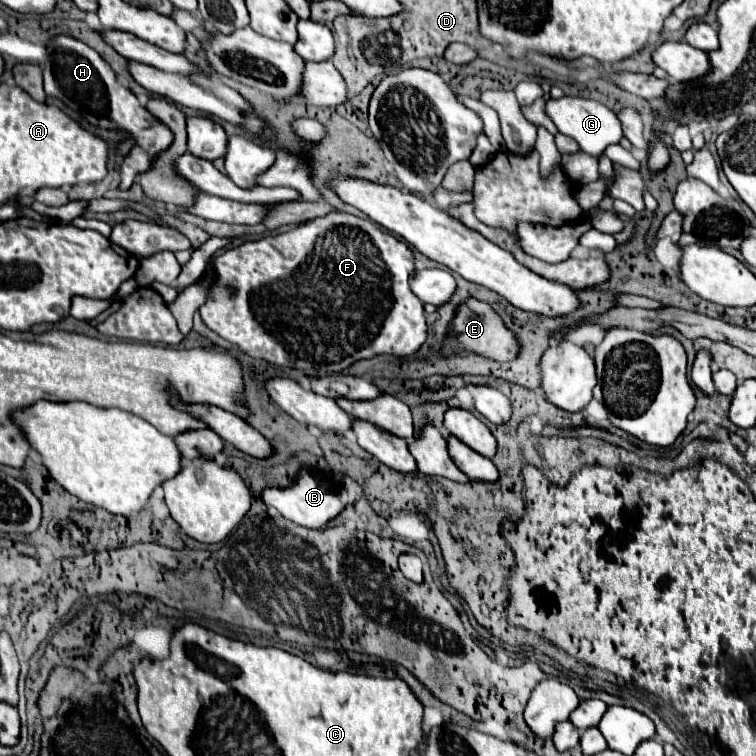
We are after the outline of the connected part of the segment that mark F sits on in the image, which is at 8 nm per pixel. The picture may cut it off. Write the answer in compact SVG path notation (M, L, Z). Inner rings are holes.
M334 210L326 216L306 220L290 232L244 242L216 256L214 268L220 288L200 306L200 314L210 330L236 344L248 356L308 374L336 374L352 362L376 354L414 358L426 340L426 320L420 298L408 286L408 278L414 272L412 260L410 246L376 222ZM226 286L234 286L236 296L230 298Z

